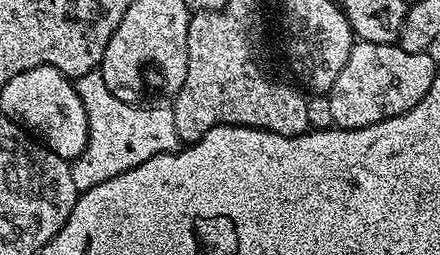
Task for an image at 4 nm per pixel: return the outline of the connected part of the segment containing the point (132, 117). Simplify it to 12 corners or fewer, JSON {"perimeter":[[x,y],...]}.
{"perimeter":[[99,70],[74,85],[89,126],[80,194],[179,151],[173,107],[134,108]]}

